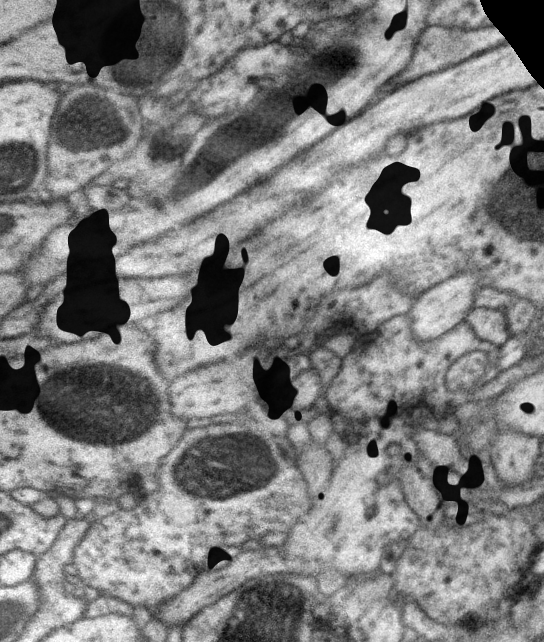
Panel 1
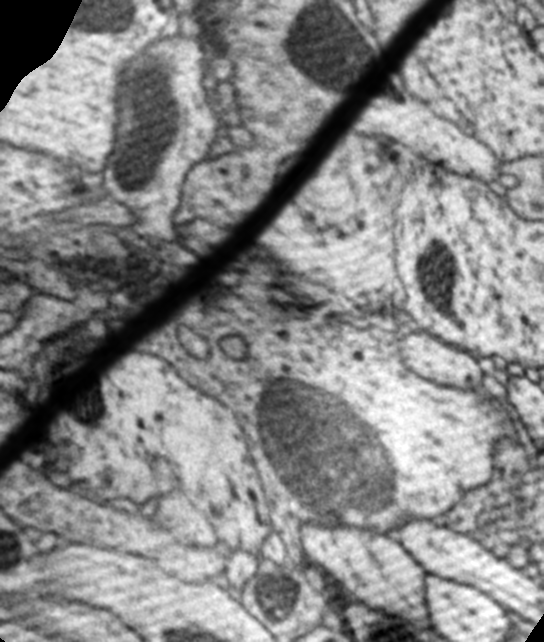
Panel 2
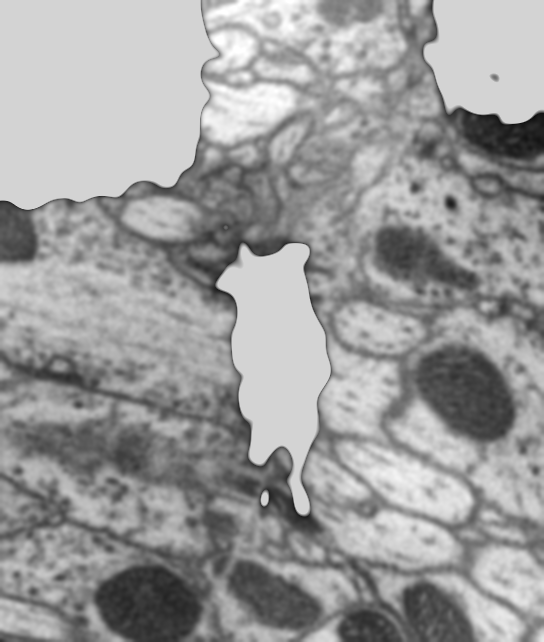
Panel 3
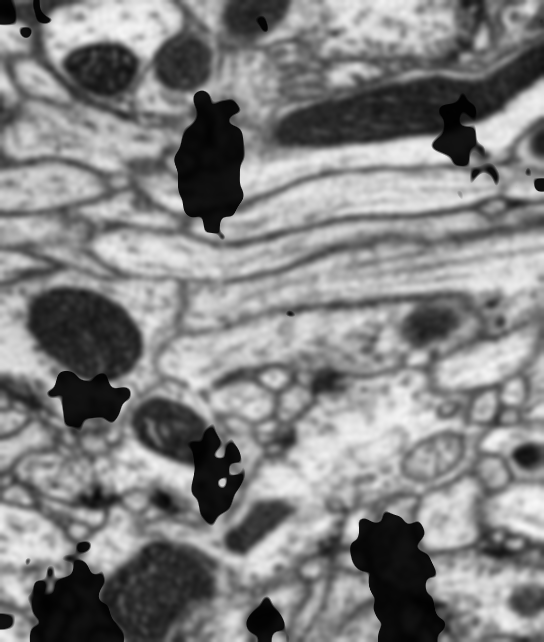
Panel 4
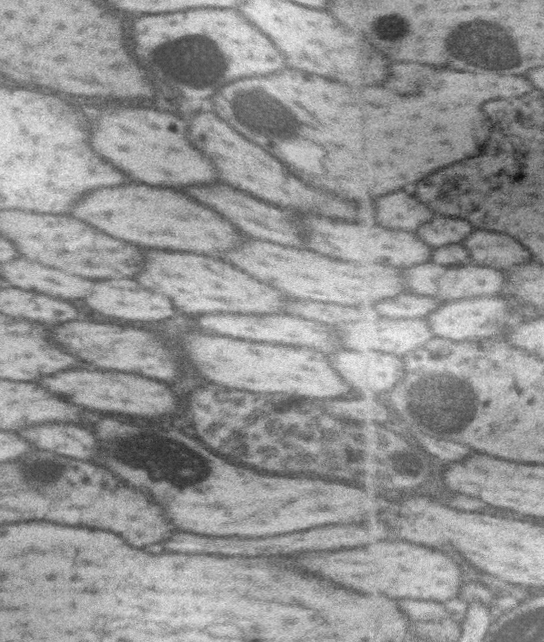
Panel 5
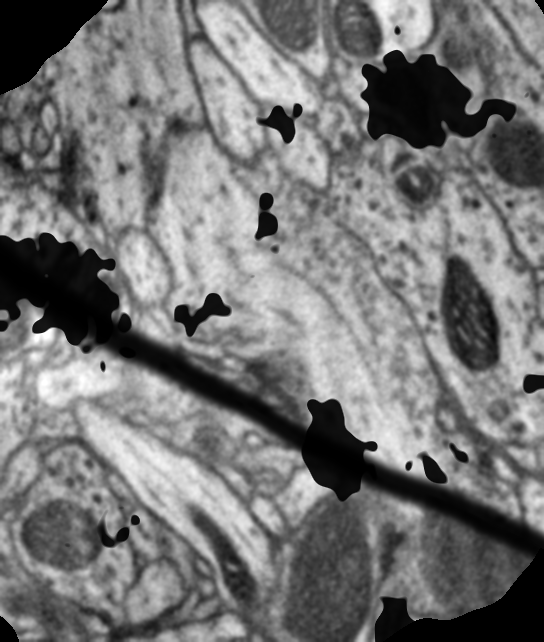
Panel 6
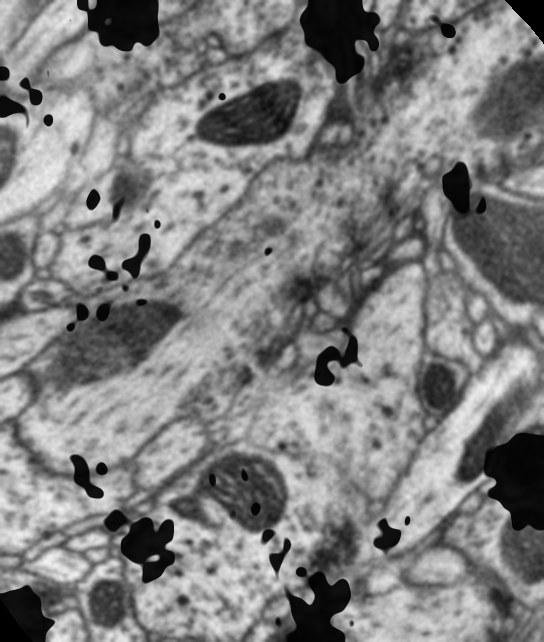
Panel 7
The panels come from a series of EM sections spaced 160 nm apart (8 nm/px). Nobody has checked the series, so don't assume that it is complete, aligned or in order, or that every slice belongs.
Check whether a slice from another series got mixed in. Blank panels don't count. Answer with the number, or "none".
5

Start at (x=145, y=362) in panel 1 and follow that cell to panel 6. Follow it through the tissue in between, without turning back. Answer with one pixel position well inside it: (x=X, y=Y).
(x=116, y=82)

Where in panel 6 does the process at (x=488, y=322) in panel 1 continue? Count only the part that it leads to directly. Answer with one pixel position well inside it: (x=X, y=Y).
(x=309, y=489)

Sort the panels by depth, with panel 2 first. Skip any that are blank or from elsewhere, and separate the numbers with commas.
2, 7, 6, 3, 1, 4

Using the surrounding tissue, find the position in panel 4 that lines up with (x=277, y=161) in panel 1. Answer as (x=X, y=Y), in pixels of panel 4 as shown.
(x=333, y=165)

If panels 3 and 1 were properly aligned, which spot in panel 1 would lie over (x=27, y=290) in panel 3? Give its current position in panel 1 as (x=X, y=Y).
(x=459, y=178)

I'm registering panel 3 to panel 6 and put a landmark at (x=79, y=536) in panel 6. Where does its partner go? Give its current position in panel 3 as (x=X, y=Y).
(x=335, y=11)

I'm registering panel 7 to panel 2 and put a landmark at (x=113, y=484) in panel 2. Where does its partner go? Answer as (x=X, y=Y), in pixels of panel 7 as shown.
(x=152, y=130)

